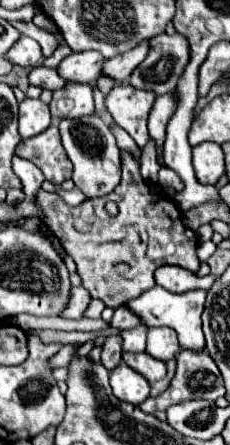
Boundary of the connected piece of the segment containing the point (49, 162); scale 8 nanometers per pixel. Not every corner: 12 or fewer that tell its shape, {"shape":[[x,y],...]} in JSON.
{"shape":[[50,125],[24,139],[16,155],[30,159],[54,185],[72,177],[72,163]]}

